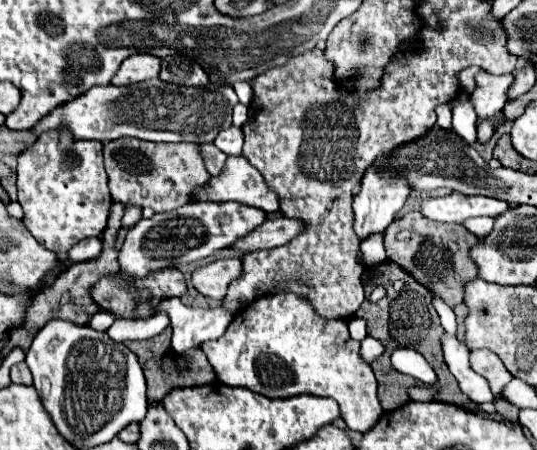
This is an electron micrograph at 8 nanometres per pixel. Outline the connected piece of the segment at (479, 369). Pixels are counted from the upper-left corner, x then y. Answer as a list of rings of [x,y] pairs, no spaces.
[[[487,349],[471,351],[469,365],[475,373],[479,373],[481,377],[487,379],[489,389],[493,391],[493,395],[499,395],[499,391],[503,389],[503,383],[509,383],[513,379],[507,373],[507,369],[503,367],[503,361],[493,351],[487,351]]]

